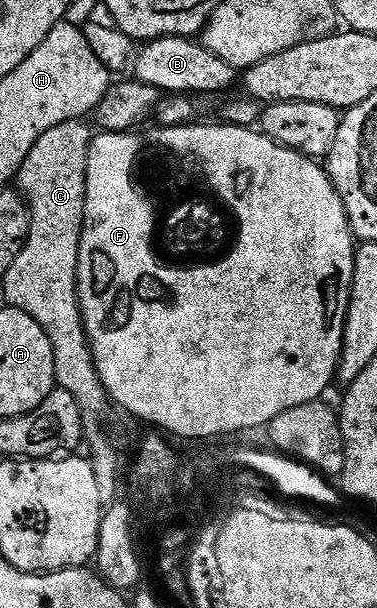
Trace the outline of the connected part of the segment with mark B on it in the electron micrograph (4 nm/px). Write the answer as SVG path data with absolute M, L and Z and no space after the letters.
M161 36L158 40L145 41L139 48L142 49L139 52L137 49L132 60L133 79L157 88L159 93L212 96L216 92L226 92L236 84L236 69L228 62L216 58L216 54L212 54L212 50L205 48L197 39Z

